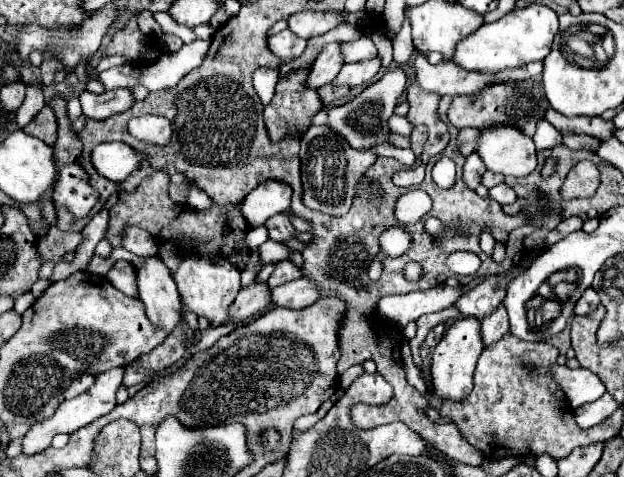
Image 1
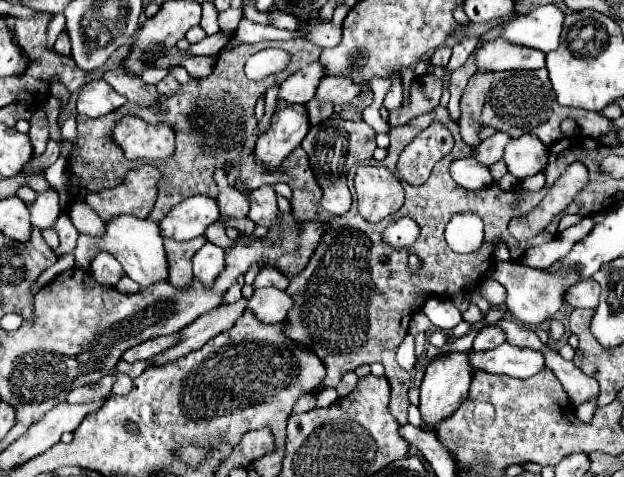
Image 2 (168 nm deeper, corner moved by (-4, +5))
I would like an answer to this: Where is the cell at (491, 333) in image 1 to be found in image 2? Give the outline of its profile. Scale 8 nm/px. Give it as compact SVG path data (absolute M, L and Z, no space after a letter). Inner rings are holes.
M483 327L473 341L473 349L487 351L487 349L495 349L501 343L505 343L505 333L499 327Z

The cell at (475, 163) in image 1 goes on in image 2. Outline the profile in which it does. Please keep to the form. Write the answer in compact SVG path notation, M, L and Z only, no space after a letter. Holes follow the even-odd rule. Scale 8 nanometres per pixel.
M495 133L493 137L489 137L489 139L485 139L485 141L479 143L479 147L475 149L475 155L473 155L473 157L475 157L481 165L489 167L489 165L497 163L497 161L503 157L503 149L505 149L507 141L509 141L509 135L505 135L505 133Z

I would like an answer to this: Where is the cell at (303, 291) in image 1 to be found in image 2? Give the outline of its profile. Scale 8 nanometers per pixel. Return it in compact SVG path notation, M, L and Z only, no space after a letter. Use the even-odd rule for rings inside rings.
M277 287L255 289L247 305L247 309L251 309L263 323L283 321L285 315L289 313L289 307L293 307L293 297L289 297L287 291Z

